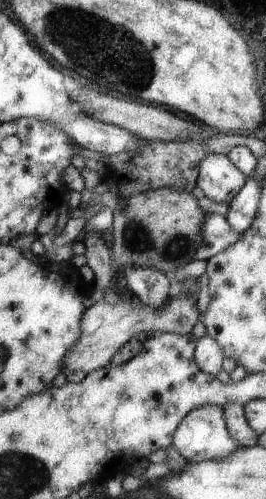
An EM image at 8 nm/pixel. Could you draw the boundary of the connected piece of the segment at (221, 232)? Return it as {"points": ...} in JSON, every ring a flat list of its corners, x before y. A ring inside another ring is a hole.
{"points":[[208,214,202,228,203,244,195,252,193,260,207,261,236,243,241,234,228,224,225,216]]}

